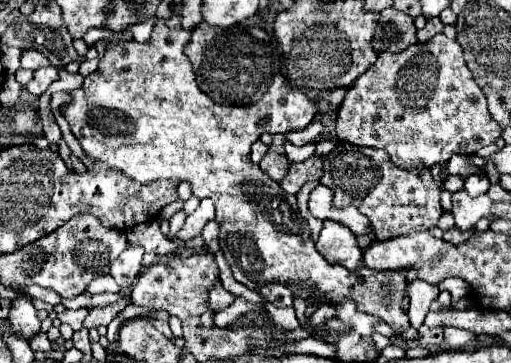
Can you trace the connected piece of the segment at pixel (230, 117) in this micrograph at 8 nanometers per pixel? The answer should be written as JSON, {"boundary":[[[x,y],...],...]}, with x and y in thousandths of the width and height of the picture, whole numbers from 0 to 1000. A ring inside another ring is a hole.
{"boundary":[[[337,44],[337,50],[329,50],[329,55],[309,55],[309,66],[301,72],[301,88],[297,88],[297,105],[294,105],[290,116],[282,116],[282,121],[262,116],[262,110],[258,110],[258,116],[235,116],[235,121],[211,121],[207,149],[200,154],[192,193],[180,198],[180,204],[172,204],[172,209],[164,215],[164,231],[160,231],[157,248],[141,248],[141,259],[137,259],[141,275],[137,275],[133,287],[125,287],[121,314],[125,314],[125,325],[133,331],[137,358],[141,358],[141,364],[149,358],[145,369],[149,369],[153,391],[157,391],[157,402],[164,408],[168,435],[180,441],[180,446],[207,446],[215,463],[235,468],[239,479],[247,479],[254,496],[262,496],[262,501],[270,501],[270,507],[294,507],[297,496],[321,496],[321,490],[329,496],[329,490],[333,490],[333,496],[341,496],[341,501],[372,501],[372,507],[376,507],[376,534],[380,534],[387,551],[395,551],[395,545],[415,545],[419,562],[423,562],[423,612],[427,612],[427,623],[431,623],[431,634],[427,634],[431,689],[438,694],[438,711],[442,711],[442,722],[450,727],[458,766],[462,766],[470,782],[485,788],[489,799],[501,799],[501,793],[509,793],[509,788],[521,782],[521,777],[548,777],[548,782],[564,782],[564,788],[568,788],[568,782],[575,782],[575,788],[579,788],[579,782],[595,782],[595,788],[603,788],[603,793],[618,788],[622,804],[634,804],[634,815],[638,815],[642,832],[658,837],[658,832],[669,826],[669,821],[685,821],[685,826],[693,826],[693,832],[701,837],[701,854],[708,854],[708,860],[716,860],[716,865],[740,871],[744,882],[751,882],[755,893],[763,893],[767,909],[775,909],[779,920],[787,920],[791,937],[814,937],[814,931],[818,931],[818,909],[810,909],[810,904],[802,898],[798,871],[795,871],[791,854],[787,854],[787,826],[795,821],[795,804],[791,804],[791,793],[795,793],[795,749],[732,749],[732,744],[716,738],[712,727],[708,727],[708,738],[701,738],[701,749],[681,749],[681,744],[669,738],[669,733],[650,733],[650,727],[642,727],[642,722],[622,700],[622,689],[614,683],[614,672],[611,672],[611,661],[607,661],[607,634],[603,634],[599,606],[591,606],[591,595],[587,595],[587,579],[583,579],[583,562],[579,562],[579,540],[556,529],[552,512],[548,512],[540,496],[532,496],[505,452],[489,446],[489,408],[493,408],[493,397],[505,386],[505,375],[513,375],[517,364],[524,364],[524,369],[564,369],[564,364],[599,353],[599,347],[607,342],[611,320],[618,314],[614,287],[599,270],[599,259],[591,259],[587,248],[568,242],[568,231],[560,226],[560,215],[556,215],[552,204],[544,204],[544,209],[532,220],[524,253],[521,253],[521,259],[513,264],[513,275],[505,275],[505,287],[497,287],[497,292],[431,292],[431,287],[423,287],[423,281],[411,275],[411,264],[403,264],[403,259],[387,242],[387,231],[384,231],[384,209],[380,209],[376,176],[372,176],[368,154],[360,149],[360,127],[368,121],[368,110],[372,110],[372,99],[376,99],[376,77],[364,83],[364,77],[356,77],[352,61],[356,61],[356,44]]]}

